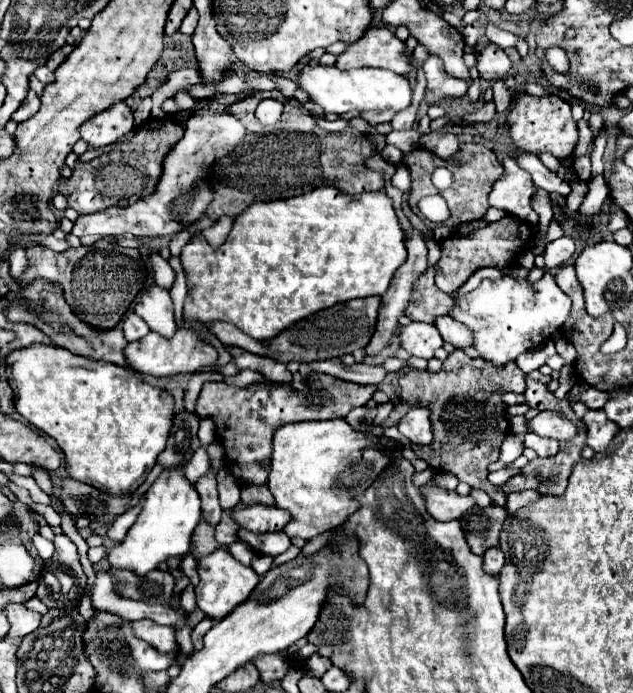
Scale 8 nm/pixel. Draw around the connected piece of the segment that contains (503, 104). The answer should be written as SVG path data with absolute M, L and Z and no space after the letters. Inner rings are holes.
M497 80L497 82L493 82L493 94L495 94L493 102L495 102L496 112L503 114L509 110L511 100L517 94L517 90L509 90L509 88L505 88L503 80Z

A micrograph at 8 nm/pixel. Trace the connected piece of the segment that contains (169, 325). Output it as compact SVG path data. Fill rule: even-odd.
M151 286L141 294L141 302L135 304L135 314L141 316L153 332L165 338L171 338L177 330L173 320L171 296L159 286Z

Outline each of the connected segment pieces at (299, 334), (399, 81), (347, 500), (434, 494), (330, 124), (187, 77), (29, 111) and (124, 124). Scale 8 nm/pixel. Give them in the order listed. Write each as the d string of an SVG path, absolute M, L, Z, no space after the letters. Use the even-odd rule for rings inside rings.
M355 298L343 304L335 304L321 312L315 312L309 318L303 318L277 334L271 340L263 342L265 356L277 362L315 362L315 360L329 360L341 358L345 354L353 354L359 348L365 348L373 336L373 328L377 322L379 298Z
M335 66L323 68L303 68L297 86L305 88L313 102L323 106L325 112L345 114L345 112L363 112L363 110L403 110L411 104L411 86L405 76L395 72L387 72L381 68L357 68L349 72L341 72Z
M345 418L323 422L295 422L281 426L273 438L273 458L267 486L273 492L277 506L289 510L293 516L293 520L285 528L285 534L289 538L299 536L303 540L311 540L327 530L341 526L351 514L359 510L359 502L355 498L363 494L371 486L371 482L391 464L393 458L389 454L399 448L401 444L397 444L391 438L377 438L351 428Z
M429 480L425 486L421 486L425 496L427 512L439 520L459 520L467 510L475 506L475 500L471 496L459 496L455 490L445 490L435 484L435 480Z
M323 117L317 120L318 126L327 132L342 132L349 126L349 120L338 118L334 121L328 121Z
M197 68L173 70L173 72L169 72L169 80L153 94L153 104L159 108L161 102L167 100L167 98L173 98L179 88L185 88L185 86L191 86L191 84L199 84L199 82L203 82L203 78L197 72Z
M29 90L29 94L27 94L27 98L23 100L23 104L19 106L19 112L15 112L13 116L11 116L11 120L15 120L15 122L23 122L23 120L27 120L27 118L31 118L37 110L39 110L39 96L33 92L33 90Z
M115 102L111 108L95 114L81 124L81 138L91 148L101 148L117 142L135 128L133 110L125 102Z

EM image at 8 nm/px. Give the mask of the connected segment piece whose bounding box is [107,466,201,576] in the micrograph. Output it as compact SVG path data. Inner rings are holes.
M183 466L165 468L145 494L145 504L137 516L137 522L127 532L127 538L117 544L107 560L113 568L127 568L139 572L139 576L157 568L161 560L171 556L183 556L189 550L191 534L201 520L201 498L195 486L185 478Z

